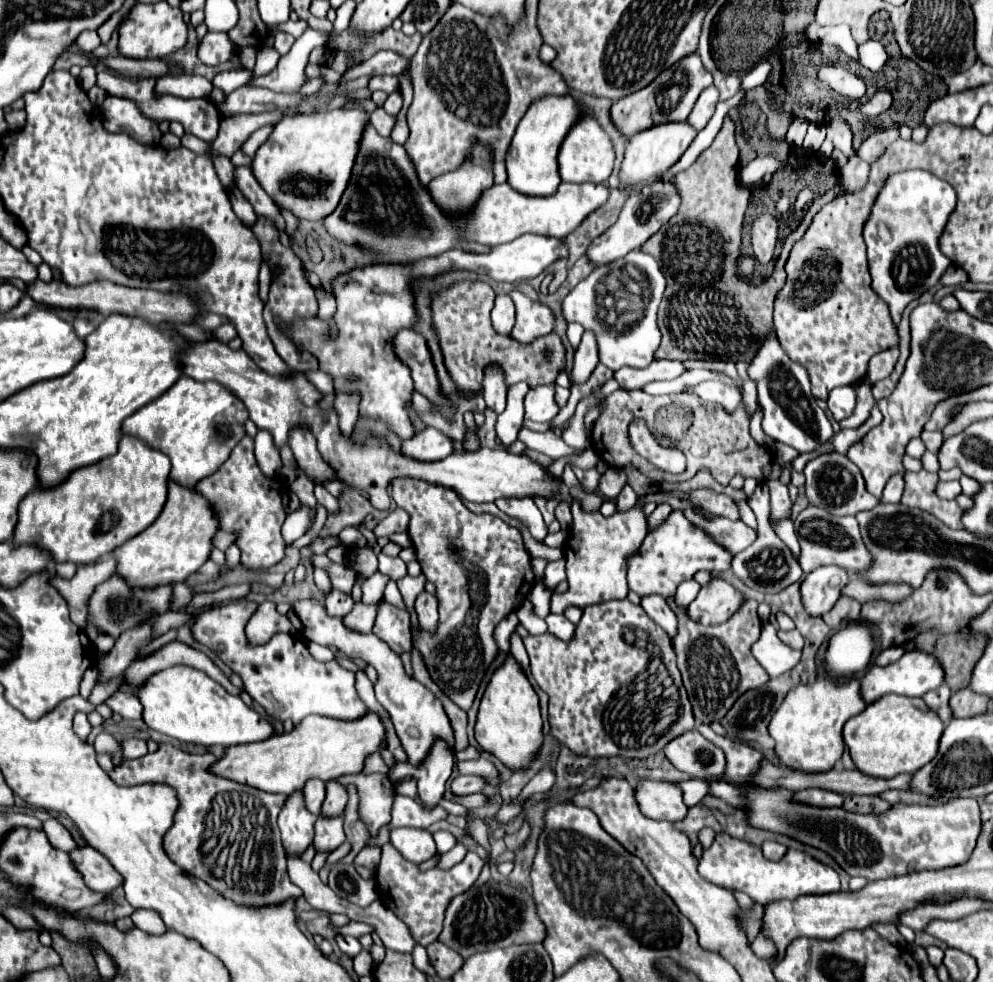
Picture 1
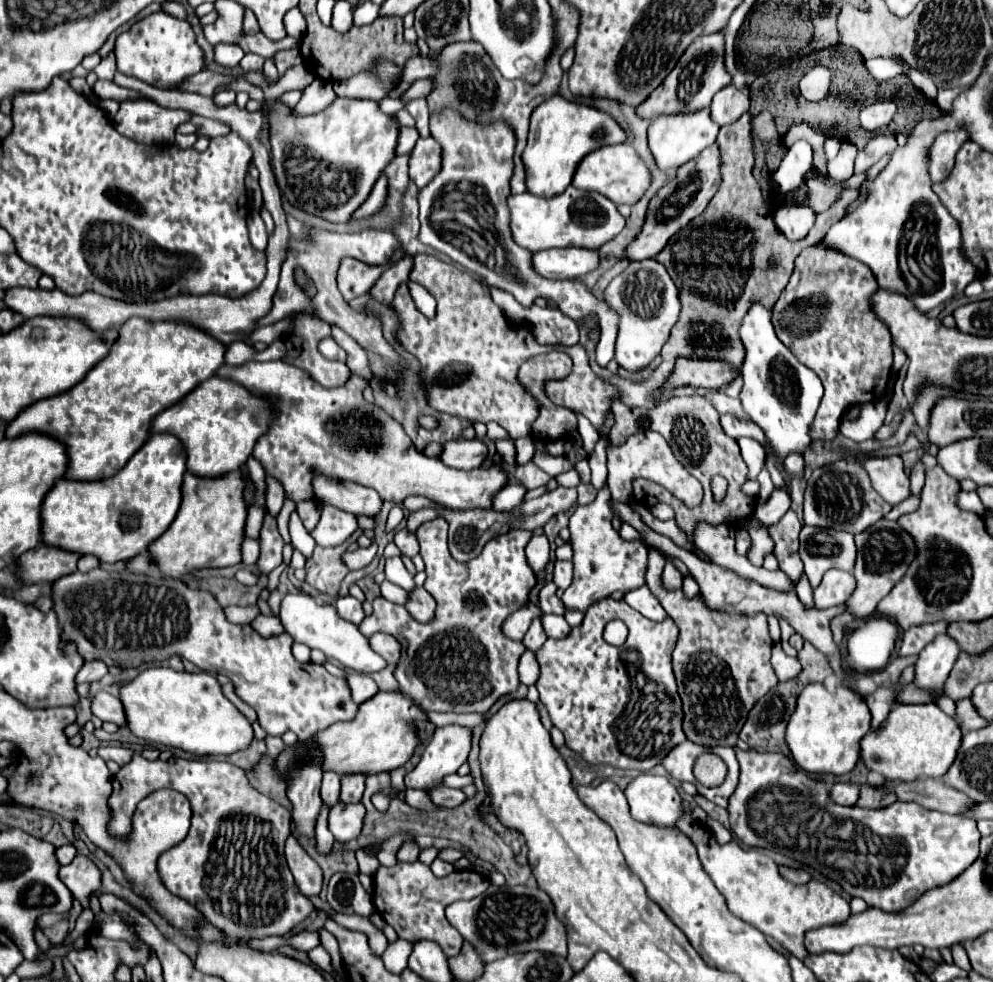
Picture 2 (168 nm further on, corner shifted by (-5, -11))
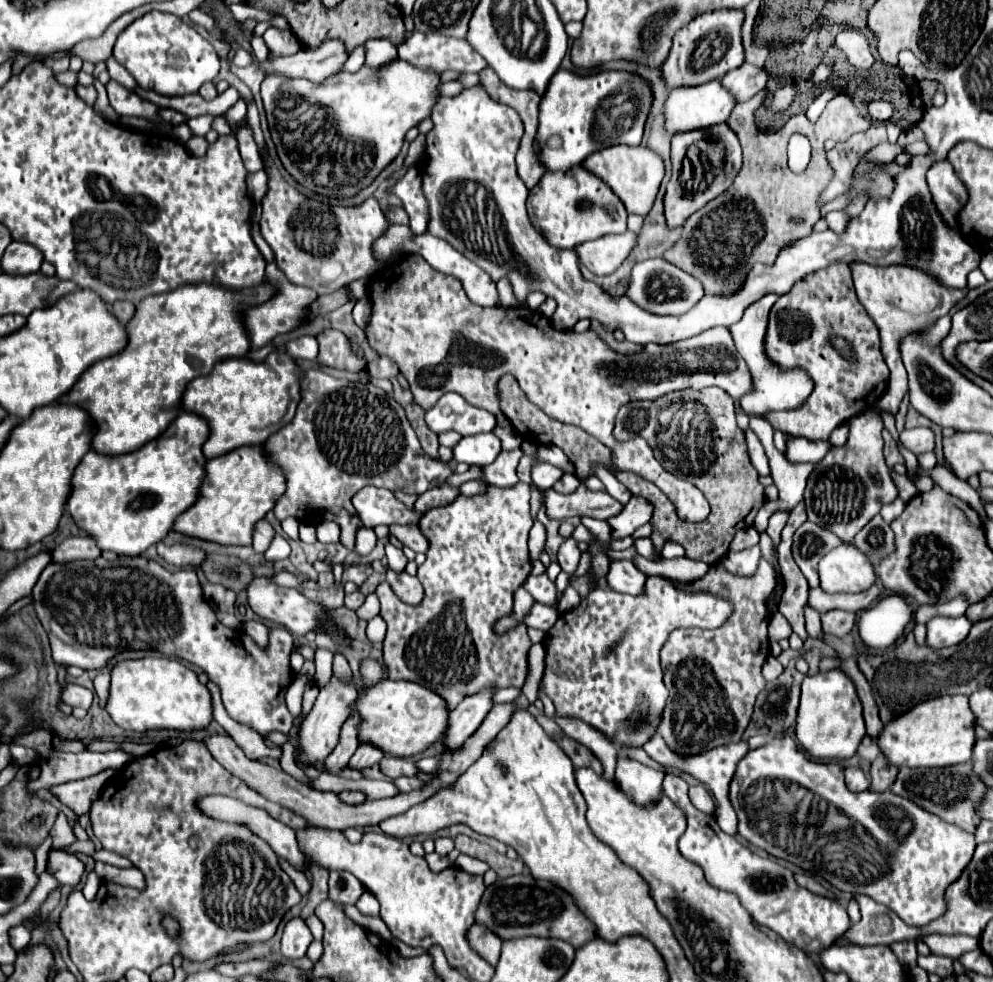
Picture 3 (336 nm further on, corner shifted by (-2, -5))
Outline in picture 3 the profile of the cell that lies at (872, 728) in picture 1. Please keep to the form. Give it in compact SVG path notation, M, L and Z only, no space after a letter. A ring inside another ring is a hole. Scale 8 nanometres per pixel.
M936 697L918 703L906 713L888 721L878 735L878 747L894 767L944 767L966 763L972 755L974 715L968 707L968 697Z

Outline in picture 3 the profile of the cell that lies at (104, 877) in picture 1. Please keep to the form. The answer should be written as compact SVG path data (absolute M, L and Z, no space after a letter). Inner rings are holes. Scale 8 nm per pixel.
M58 849L50 851L48 869L54 873L54 877L58 879L60 885L70 885L70 887L76 887L86 871L84 863L76 855L64 853Z

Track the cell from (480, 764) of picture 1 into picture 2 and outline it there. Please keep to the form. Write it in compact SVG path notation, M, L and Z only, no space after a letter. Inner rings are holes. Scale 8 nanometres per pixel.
M447 775L447 779L443 781L443 785L447 785L447 787L457 787L457 789L461 789L461 787L465 787L465 785L471 785L473 783L473 779L467 775L467 777L461 777L461 775Z

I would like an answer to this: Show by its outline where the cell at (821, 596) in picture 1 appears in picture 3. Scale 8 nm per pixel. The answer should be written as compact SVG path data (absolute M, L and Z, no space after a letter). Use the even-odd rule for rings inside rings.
M842 545L832 549L820 561L820 587L826 593L858 593L868 589L876 575L868 565L864 553L856 551L854 545Z

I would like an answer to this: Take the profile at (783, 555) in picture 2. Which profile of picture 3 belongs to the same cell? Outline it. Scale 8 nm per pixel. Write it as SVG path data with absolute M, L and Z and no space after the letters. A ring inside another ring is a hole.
M800 503L792 509L790 519L786 527L782 529L782 541L778 545L778 561L780 561L780 571L784 579L784 593L782 593L778 611L790 621L794 633L798 633L802 639L808 637L804 629L804 613L802 613L802 607L808 601L808 583L802 571L798 569L798 565L794 563L790 547L792 547L792 535L804 521L806 521L806 509L804 509L804 503Z

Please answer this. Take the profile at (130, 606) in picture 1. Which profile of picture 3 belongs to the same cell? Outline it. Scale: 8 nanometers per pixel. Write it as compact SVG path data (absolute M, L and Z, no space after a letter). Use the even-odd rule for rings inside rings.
M98 557L90 561L50 563L34 585L34 609L48 633L56 665L76 665L84 671L100 671L112 657L128 649L152 649L168 657L176 655L206 671L208 677L220 685L222 701L230 717L246 721L246 725L252 725L262 735L268 731L282 731L288 735L290 731L292 713L284 701L286 689L292 683L292 673L288 675L290 633L274 627L268 633L268 645L260 647L244 631L222 625L204 599L198 575L190 569L170 571L144 557L118 557L114 561Z

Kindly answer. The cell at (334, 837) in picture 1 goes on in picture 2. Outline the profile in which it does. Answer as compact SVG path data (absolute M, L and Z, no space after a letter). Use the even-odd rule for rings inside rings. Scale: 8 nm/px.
M335 803L329 811L329 829L337 841L345 843L353 837L359 837L363 825L365 807L363 803Z

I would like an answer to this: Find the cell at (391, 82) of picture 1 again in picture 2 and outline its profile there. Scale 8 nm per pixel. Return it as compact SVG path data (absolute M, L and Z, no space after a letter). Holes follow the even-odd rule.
M315 79L305 91L303 91L303 97L301 101L293 107L299 115L311 115L311 113L317 113L321 109L325 109L333 99L335 99L335 91L331 87L331 83L323 81L323 79Z

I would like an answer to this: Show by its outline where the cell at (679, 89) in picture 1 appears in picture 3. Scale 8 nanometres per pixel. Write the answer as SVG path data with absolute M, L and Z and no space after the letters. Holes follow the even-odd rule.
M724 9L724 11L704 13L702 17L692 19L684 29L680 29L674 37L670 55L662 65L662 79L666 87L676 89L676 87L704 85L740 67L744 63L744 49L740 43L742 19L744 15L740 9Z

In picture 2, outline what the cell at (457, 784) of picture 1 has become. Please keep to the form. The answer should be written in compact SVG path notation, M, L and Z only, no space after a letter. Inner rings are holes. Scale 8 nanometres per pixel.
M445 785L433 787L431 791L427 791L427 795L439 807L457 807L457 805L461 805L467 799L461 789L449 789Z

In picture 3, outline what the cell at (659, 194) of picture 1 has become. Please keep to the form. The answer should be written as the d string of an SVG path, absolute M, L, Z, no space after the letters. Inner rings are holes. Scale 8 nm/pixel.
M726 123L672 137L672 177L664 195L664 217L668 229L680 227L692 213L702 209L714 197L722 195L732 185L740 165L740 143Z

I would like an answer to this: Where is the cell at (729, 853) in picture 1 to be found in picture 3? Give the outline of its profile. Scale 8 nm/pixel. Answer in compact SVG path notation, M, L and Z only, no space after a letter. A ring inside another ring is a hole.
M666 775L664 795L684 809L688 827L680 837L680 853L690 861L698 863L710 885L738 895L742 907L768 929L776 931L784 941L796 945L804 953L820 953L832 945L850 925L846 909L830 897L816 895L794 881L792 871L778 865L768 857L752 853L748 847L738 843L734 837L726 835L718 825L714 815L700 813L688 799L688 783L678 775Z

